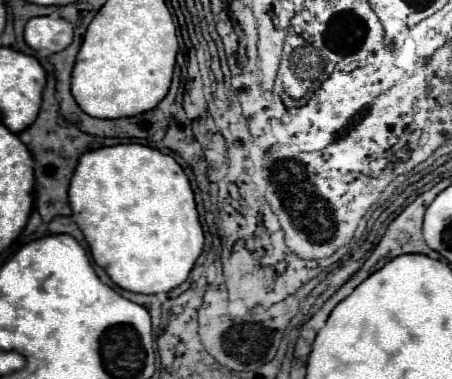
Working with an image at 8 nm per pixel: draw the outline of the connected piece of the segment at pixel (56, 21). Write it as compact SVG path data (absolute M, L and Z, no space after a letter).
M60 16L30 18L24 28L24 40L32 50L62 52L73 41L72 24Z

